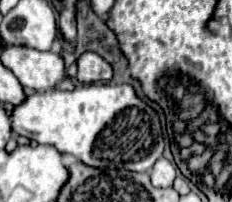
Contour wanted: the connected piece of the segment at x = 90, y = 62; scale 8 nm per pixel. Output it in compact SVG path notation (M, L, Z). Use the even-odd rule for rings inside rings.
M84 52L78 60L78 80L82 84L108 82L112 78L112 66L94 52Z

